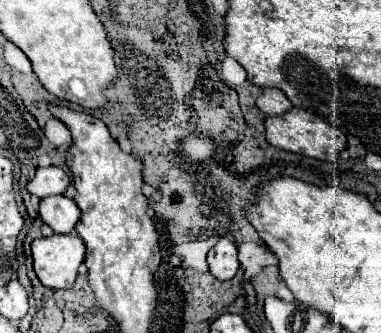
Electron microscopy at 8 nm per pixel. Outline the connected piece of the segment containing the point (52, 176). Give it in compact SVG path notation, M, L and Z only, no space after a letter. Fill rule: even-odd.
M46 167L46 169L38 169L34 179L28 183L28 191L32 195L38 197L48 197L48 195L60 195L66 191L66 187L70 185L70 177L68 173L64 173L64 169L60 167Z

